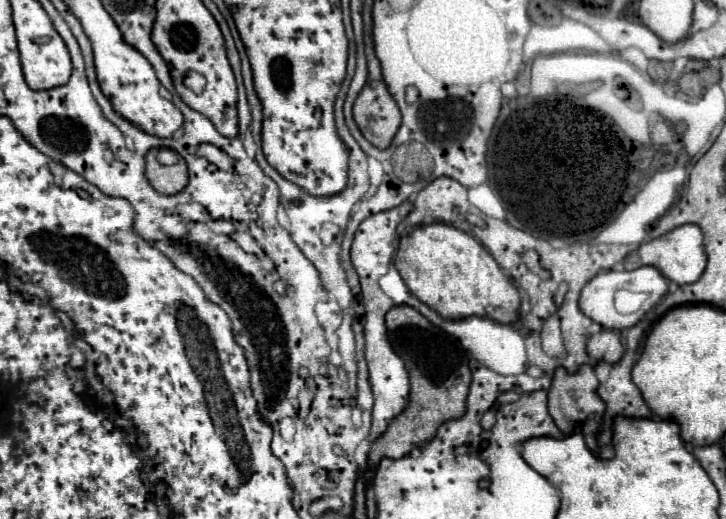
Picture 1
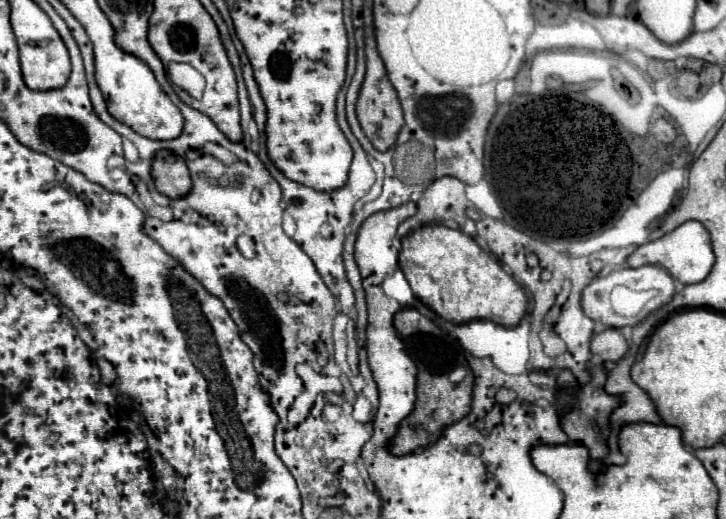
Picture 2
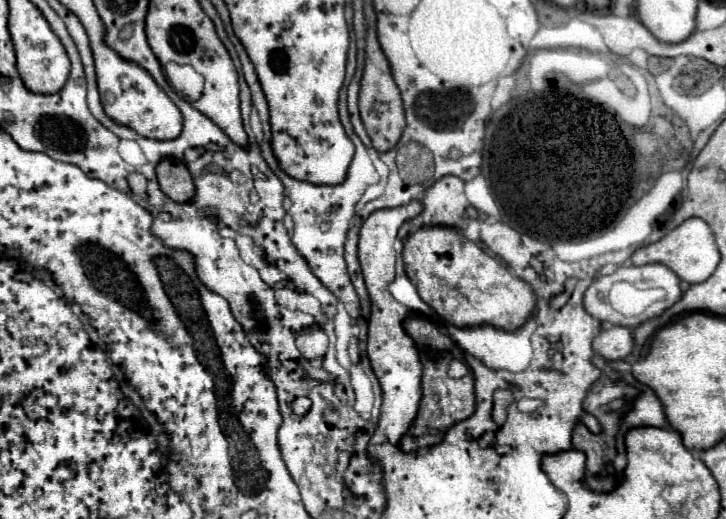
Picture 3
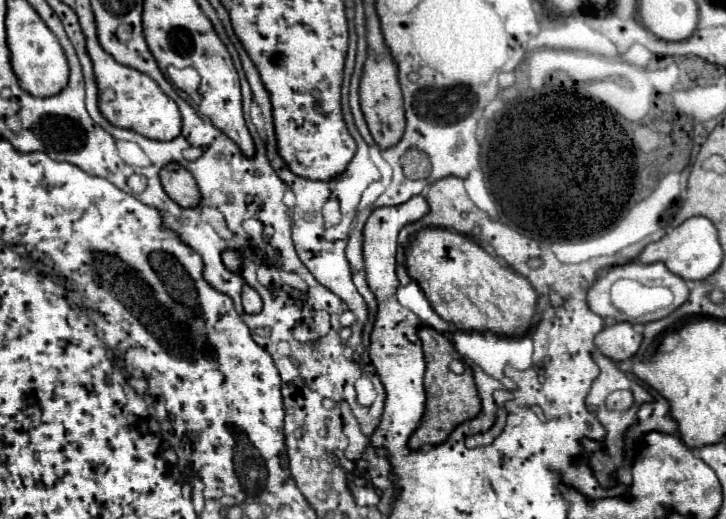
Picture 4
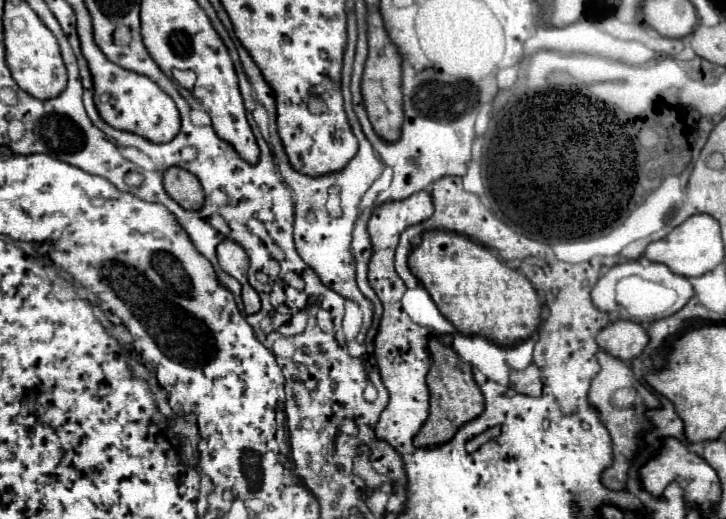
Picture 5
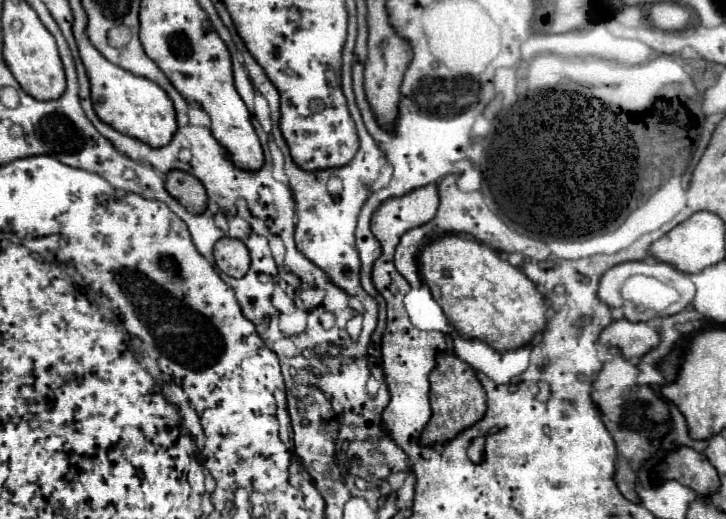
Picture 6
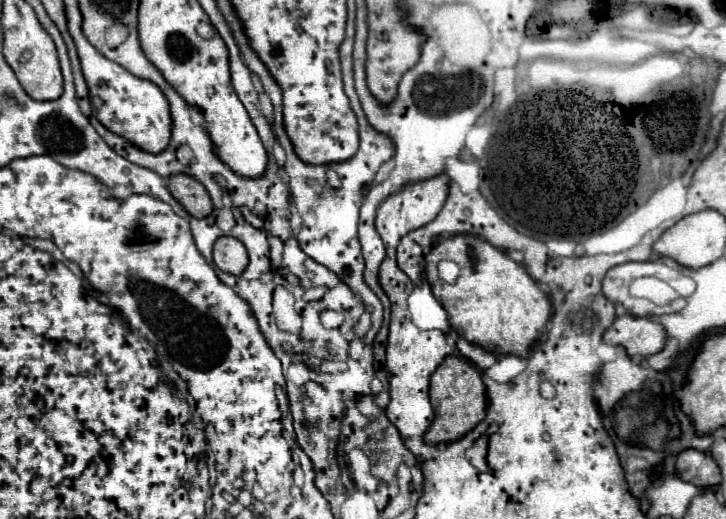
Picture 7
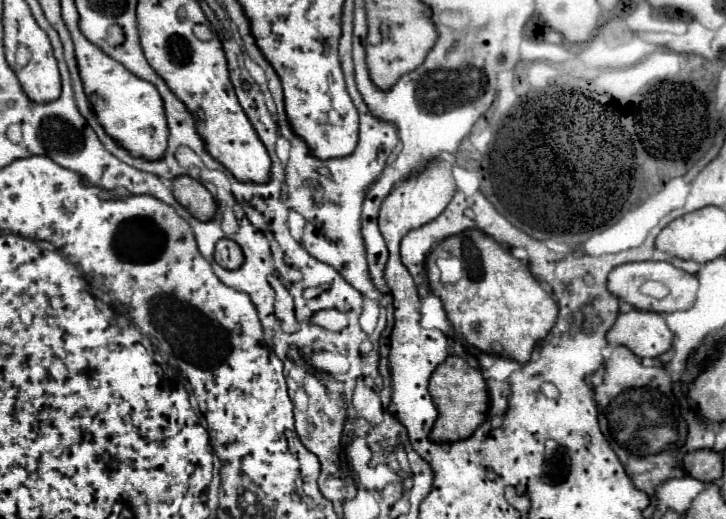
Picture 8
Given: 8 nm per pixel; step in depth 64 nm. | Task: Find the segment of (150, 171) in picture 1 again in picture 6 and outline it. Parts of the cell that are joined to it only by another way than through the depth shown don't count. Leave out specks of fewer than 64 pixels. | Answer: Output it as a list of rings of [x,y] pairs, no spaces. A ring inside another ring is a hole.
[[[172,170],[166,180],[166,190],[178,198],[178,202],[192,214],[202,214],[208,206],[208,196],[200,180],[192,174],[184,174],[180,170]]]

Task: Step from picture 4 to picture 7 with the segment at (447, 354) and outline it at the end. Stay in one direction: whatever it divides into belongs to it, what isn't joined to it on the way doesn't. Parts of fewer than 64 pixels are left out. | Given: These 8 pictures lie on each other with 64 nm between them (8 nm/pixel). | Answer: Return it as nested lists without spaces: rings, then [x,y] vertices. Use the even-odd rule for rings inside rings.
[[[448,356],[430,378],[430,402],[436,412],[436,418],[428,428],[424,440],[428,444],[440,444],[462,438],[486,416],[486,388],[480,370],[462,358]]]

